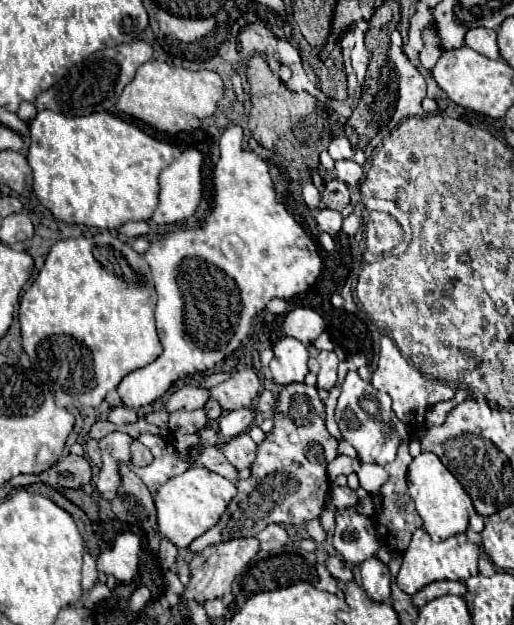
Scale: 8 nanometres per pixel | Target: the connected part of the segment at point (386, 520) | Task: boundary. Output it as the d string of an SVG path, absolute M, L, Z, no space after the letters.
M402 444L398 448L396 460L386 466L386 470L390 474L390 480L380 488L382 510L374 518L374 526L380 532L380 536L384 538L384 544L388 544L396 552L404 552L408 548L408 544L410 544L410 538L412 538L414 530L422 528L422 518L418 516L418 512L414 508L414 502L412 502L412 498L408 494L408 484L406 484L406 472L408 472L410 462L412 462L412 456L408 454L408 444Z

